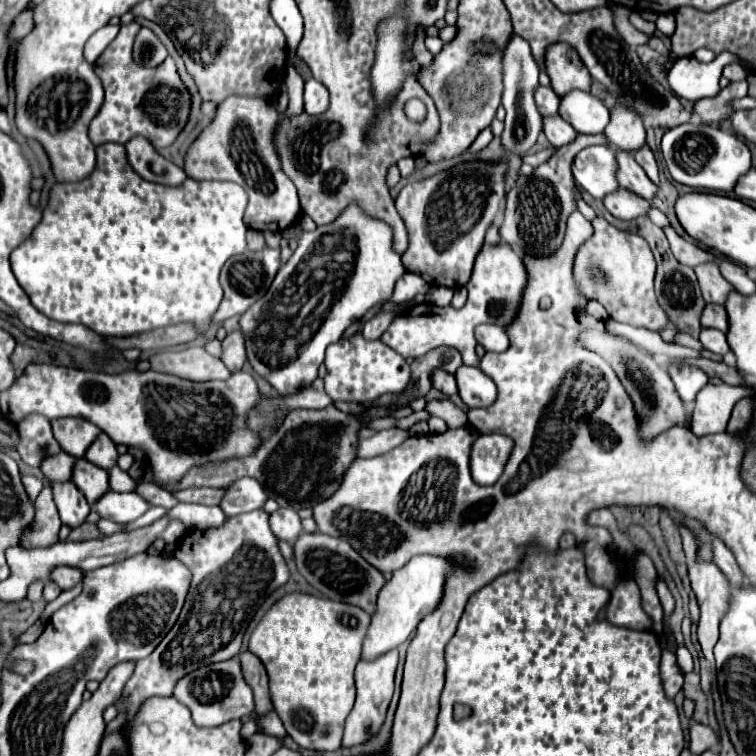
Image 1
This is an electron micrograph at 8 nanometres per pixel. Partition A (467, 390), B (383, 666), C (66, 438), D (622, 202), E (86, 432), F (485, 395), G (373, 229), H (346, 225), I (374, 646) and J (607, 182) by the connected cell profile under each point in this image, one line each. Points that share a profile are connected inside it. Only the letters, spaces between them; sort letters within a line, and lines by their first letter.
A F
B
C E
D
G H
I
J

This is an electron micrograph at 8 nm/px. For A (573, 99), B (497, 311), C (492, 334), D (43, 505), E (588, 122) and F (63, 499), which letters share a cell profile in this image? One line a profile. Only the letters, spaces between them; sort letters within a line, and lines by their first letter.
A E
B
C
D
F

